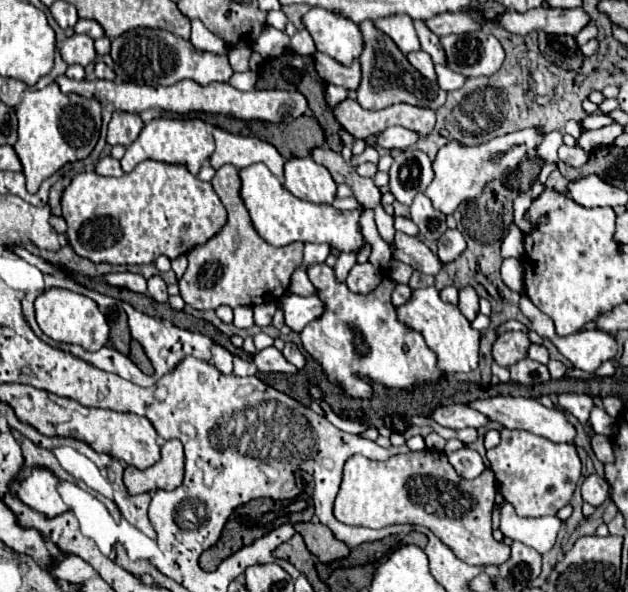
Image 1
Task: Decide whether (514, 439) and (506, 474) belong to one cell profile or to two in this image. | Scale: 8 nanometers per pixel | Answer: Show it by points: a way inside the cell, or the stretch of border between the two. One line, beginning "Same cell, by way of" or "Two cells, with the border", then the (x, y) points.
Same cell, by way of (511, 471)

